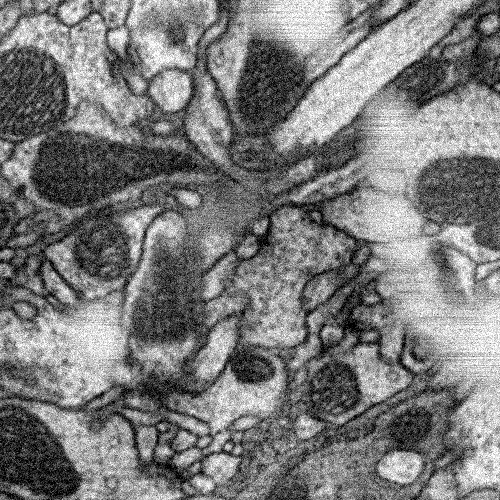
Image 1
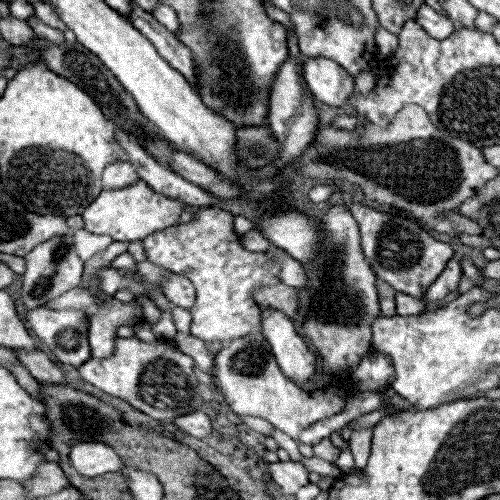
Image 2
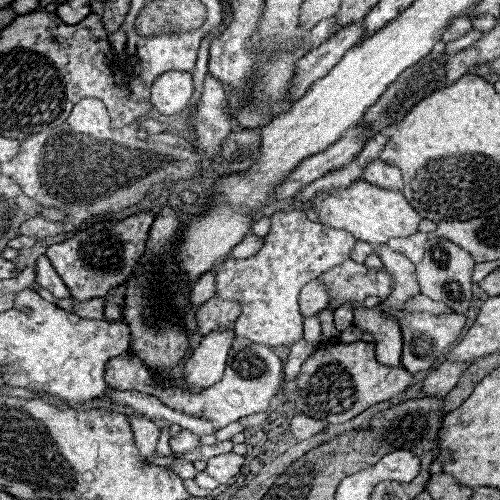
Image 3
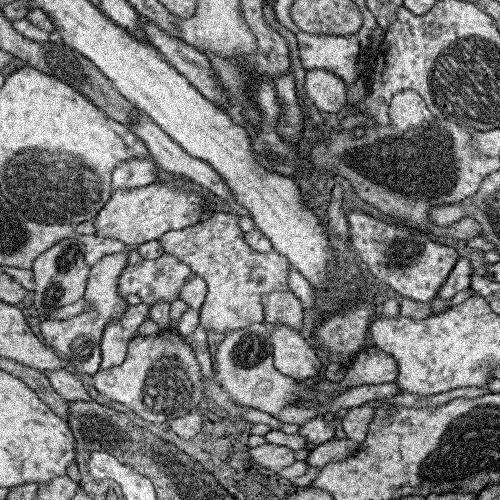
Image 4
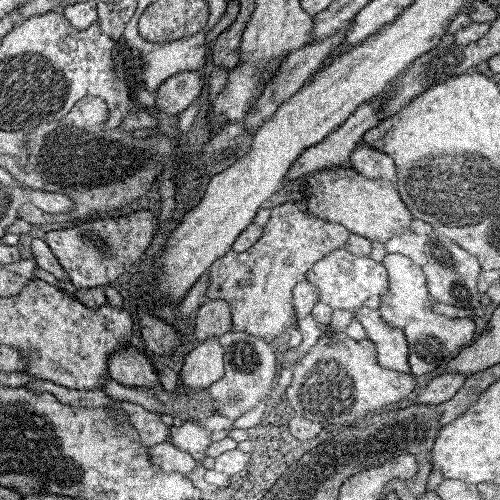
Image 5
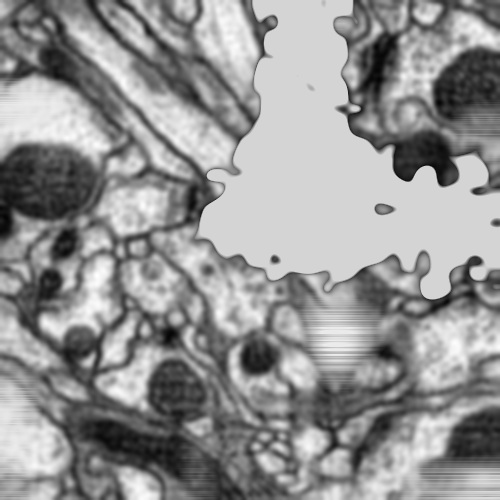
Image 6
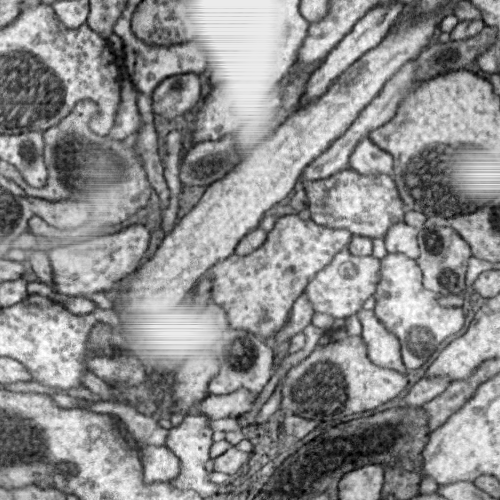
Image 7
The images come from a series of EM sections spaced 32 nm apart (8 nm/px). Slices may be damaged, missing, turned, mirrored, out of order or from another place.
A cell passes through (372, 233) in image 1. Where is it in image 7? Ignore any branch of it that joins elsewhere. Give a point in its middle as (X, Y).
(368, 205)

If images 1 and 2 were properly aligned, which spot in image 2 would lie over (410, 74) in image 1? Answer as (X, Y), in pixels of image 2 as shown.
(94, 62)

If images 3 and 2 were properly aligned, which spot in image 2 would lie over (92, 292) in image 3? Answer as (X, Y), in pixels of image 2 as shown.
(408, 287)

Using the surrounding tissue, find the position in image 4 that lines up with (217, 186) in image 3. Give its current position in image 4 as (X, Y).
(288, 185)

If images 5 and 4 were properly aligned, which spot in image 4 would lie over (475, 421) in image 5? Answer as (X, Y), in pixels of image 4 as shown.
(39, 419)

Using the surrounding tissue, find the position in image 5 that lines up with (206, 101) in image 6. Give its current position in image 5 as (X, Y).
(291, 91)

